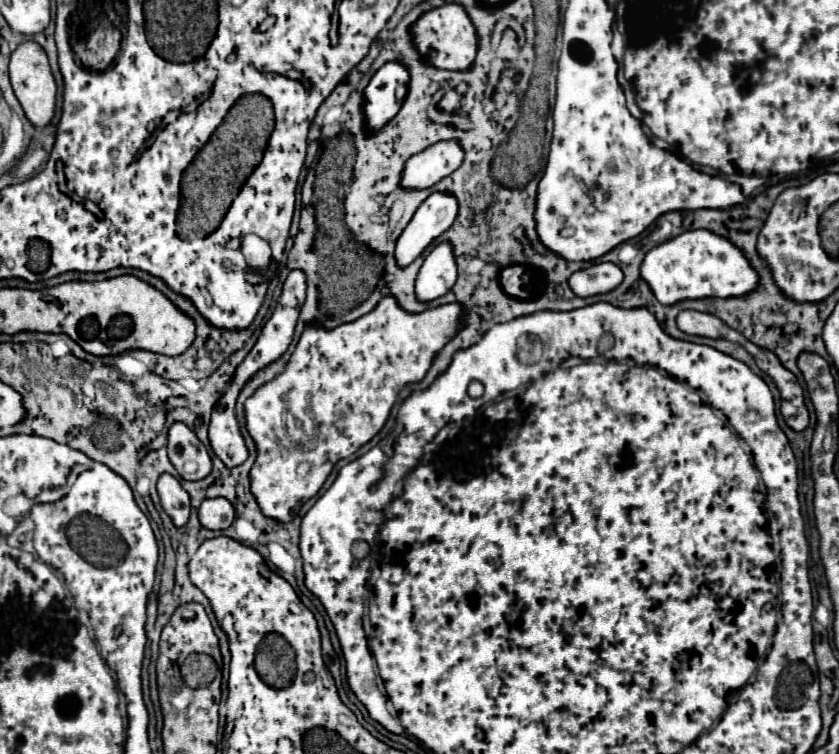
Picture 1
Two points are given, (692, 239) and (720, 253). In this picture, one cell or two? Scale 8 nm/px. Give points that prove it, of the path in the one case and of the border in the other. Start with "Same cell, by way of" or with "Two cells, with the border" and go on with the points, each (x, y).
Same cell, by way of (707, 239)

